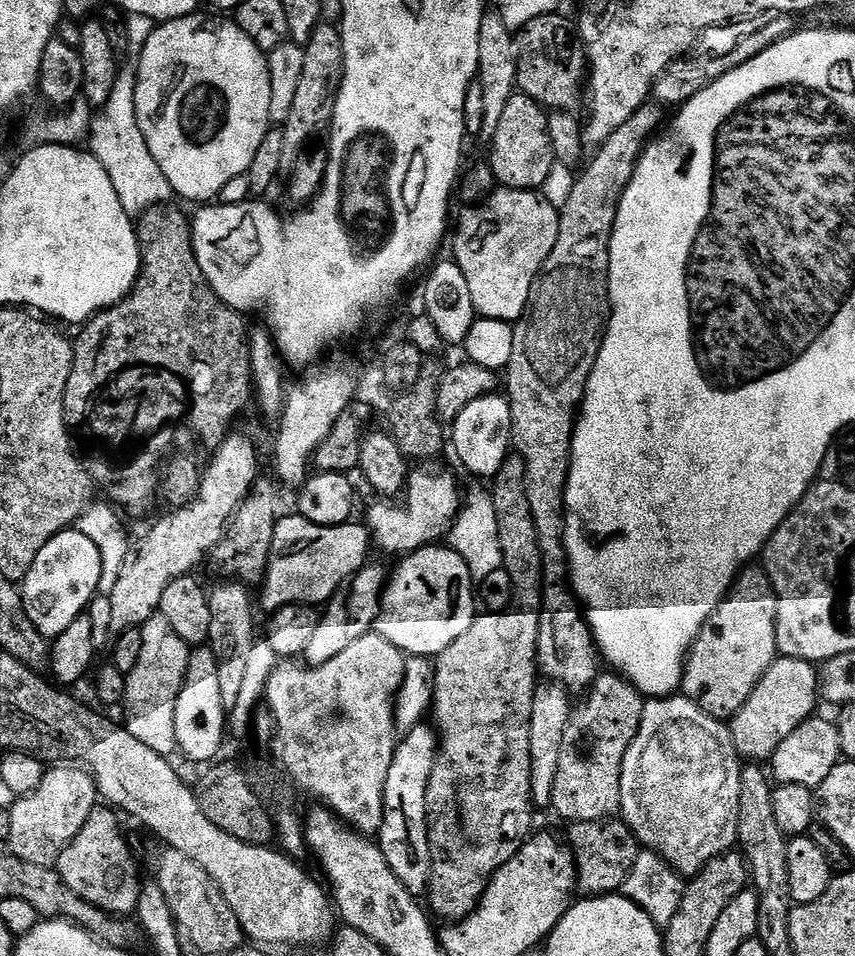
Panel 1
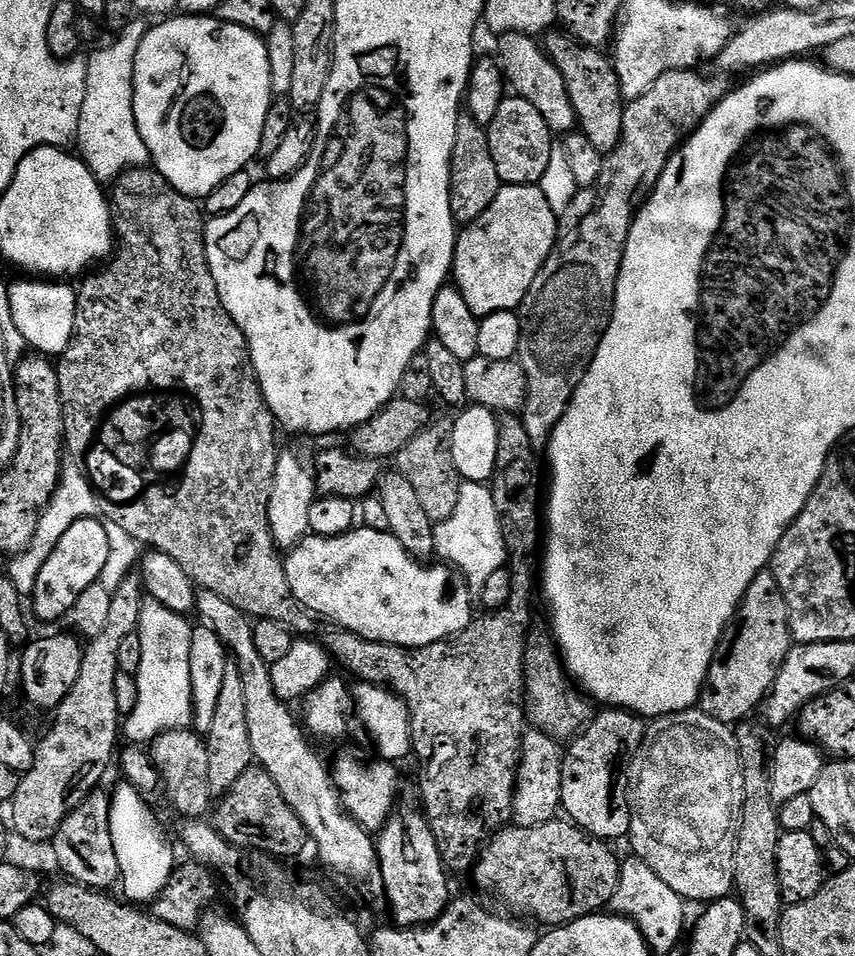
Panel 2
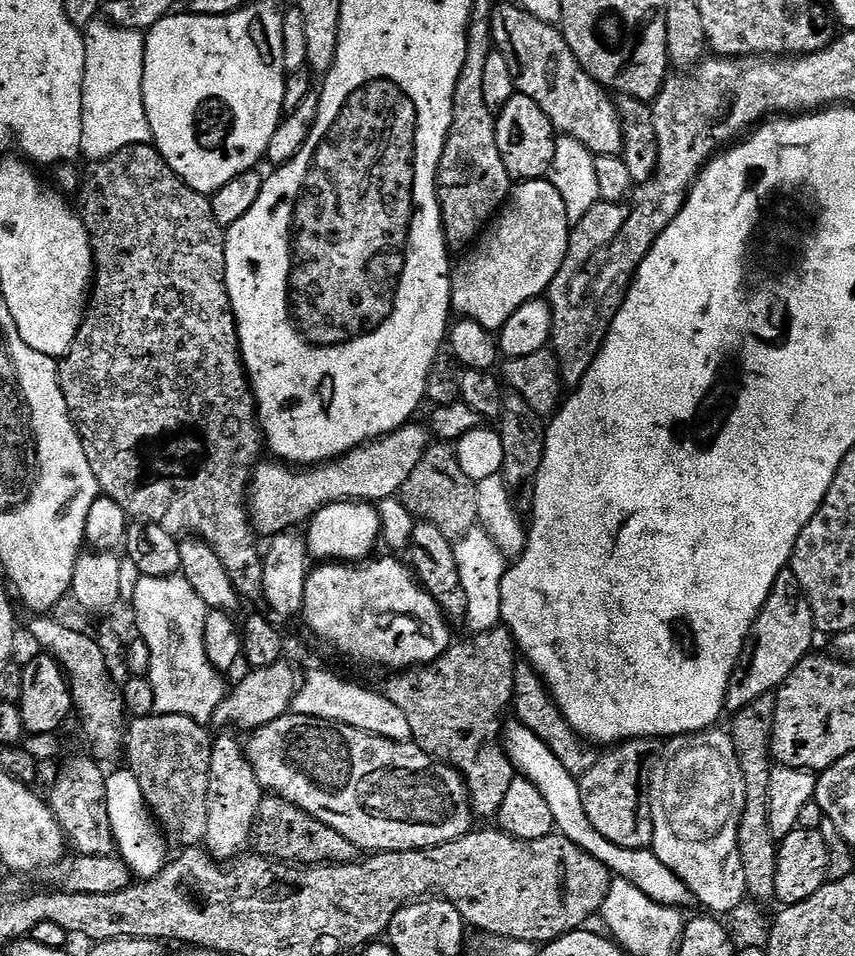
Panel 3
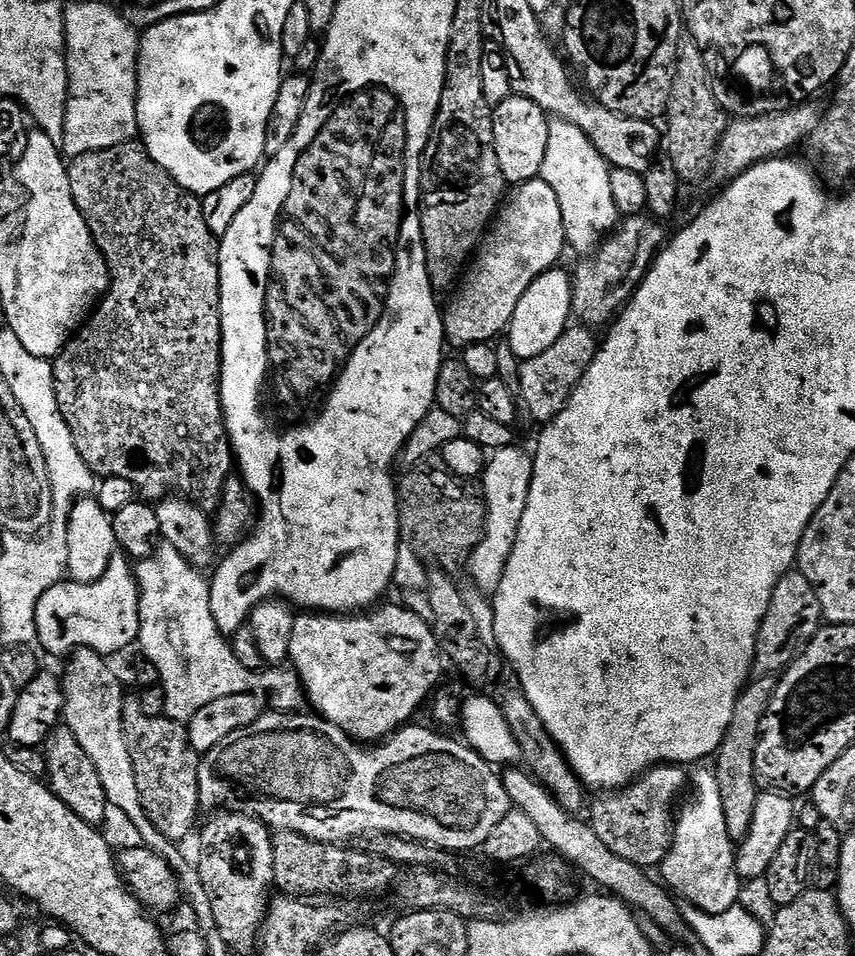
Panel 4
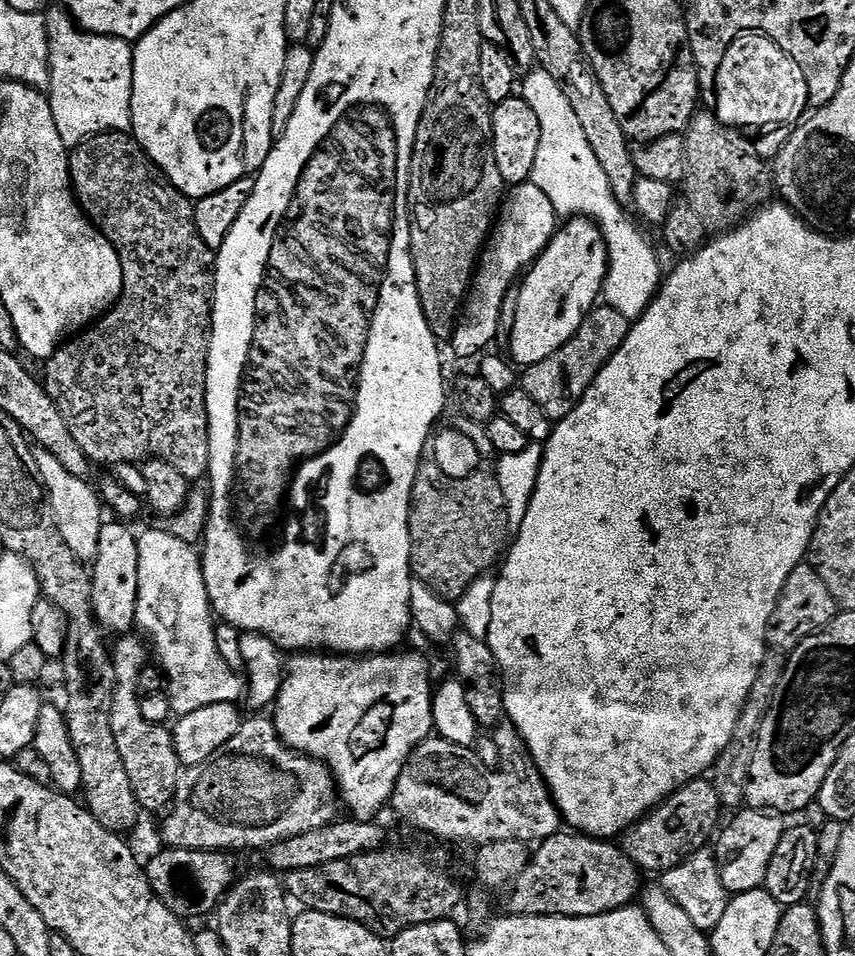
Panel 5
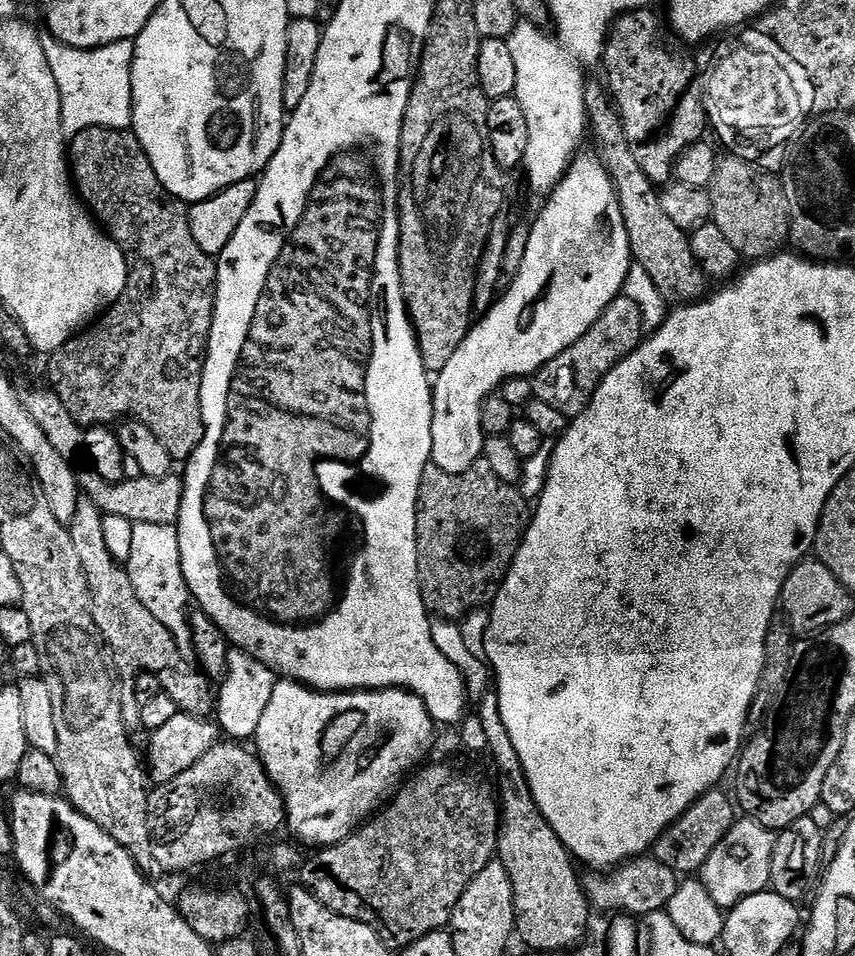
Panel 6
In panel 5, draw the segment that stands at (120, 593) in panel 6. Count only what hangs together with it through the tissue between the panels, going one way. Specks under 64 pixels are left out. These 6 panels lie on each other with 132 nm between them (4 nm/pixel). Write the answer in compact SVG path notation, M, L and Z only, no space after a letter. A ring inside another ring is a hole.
M136 634L121 635L117 639L120 641L117 642L116 648L114 644L110 652L116 682L109 712L109 728L114 734L115 745L118 747L127 777L131 780L136 800L141 809L156 814L159 813L158 810L165 811L171 805L176 794L177 782L182 775L182 765L177 758L171 731L165 725L146 722L142 718L138 693L139 678L141 670L146 666L147 660L144 659L150 656L150 652L145 641L139 635L134 635Z

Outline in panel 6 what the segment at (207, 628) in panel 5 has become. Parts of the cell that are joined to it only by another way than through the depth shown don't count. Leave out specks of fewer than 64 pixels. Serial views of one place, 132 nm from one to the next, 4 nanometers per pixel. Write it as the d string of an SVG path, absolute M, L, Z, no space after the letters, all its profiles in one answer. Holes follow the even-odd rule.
M154 522L133 523L133 542L126 567L138 598L142 598L142 606L146 606L146 610L150 610L150 614L154 614L154 618L158 618L158 622L162 622L162 626L170 630L170 634L180 645L187 645L192 639L188 608L190 593L182 574L180 539L176 536L175 527L172 524Z

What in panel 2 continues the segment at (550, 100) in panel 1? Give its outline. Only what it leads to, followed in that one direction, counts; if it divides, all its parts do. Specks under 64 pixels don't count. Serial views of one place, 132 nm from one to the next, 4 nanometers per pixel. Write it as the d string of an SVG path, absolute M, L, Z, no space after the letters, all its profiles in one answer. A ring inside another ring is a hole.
M560 30L544 32L542 47L556 63L566 82L570 102L576 111L579 131L592 143L597 152L601 154L613 152L622 138L622 118L626 104L611 59L605 53L603 56L600 53L603 51L599 47L582 44Z

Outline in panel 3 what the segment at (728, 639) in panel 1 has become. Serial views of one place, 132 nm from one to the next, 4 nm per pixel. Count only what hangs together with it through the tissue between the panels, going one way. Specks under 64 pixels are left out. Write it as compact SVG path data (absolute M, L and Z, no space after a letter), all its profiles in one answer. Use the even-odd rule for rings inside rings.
M791 570L778 574L758 618L748 632L743 657L728 683L724 707L729 713L741 712L754 698L775 693L785 678L813 651L812 635L818 629L812 617L812 604L800 589L800 583Z

